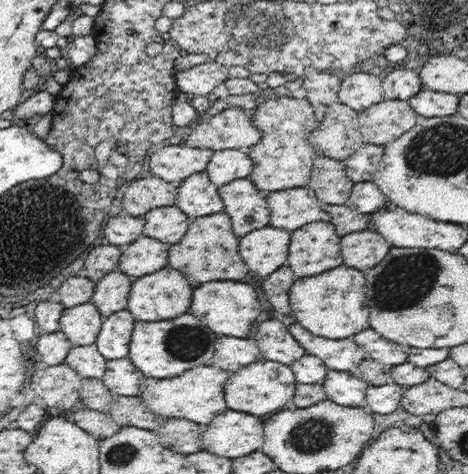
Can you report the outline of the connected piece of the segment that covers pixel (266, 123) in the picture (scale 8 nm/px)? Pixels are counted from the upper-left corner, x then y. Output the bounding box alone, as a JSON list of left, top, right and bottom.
[247,97,320,194]

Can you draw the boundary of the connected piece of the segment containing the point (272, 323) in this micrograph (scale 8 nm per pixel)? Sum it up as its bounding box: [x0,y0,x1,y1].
[250,320,307,364]

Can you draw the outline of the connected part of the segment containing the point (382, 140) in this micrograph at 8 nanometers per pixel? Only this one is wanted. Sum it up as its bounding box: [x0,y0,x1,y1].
[359,99,420,145]

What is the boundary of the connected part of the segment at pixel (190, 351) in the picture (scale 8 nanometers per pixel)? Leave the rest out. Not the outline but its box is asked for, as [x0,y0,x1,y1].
[129,314,217,378]

